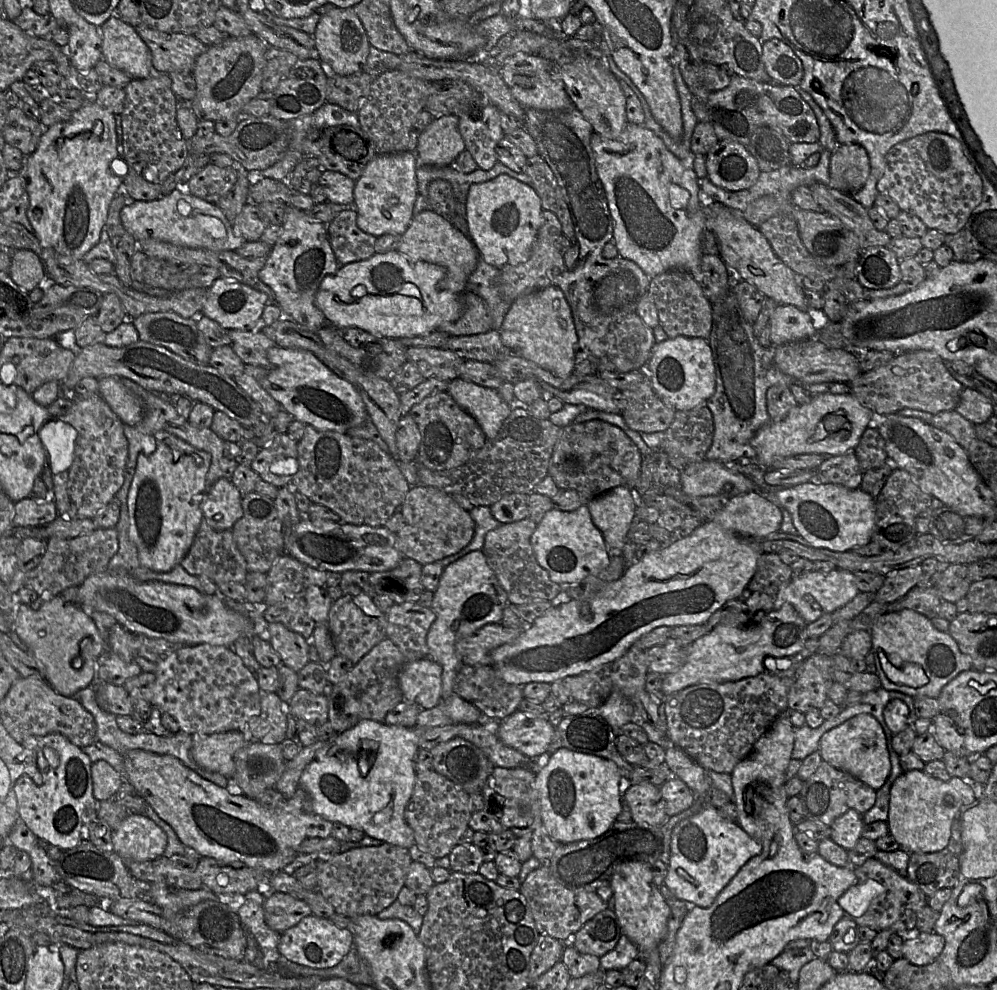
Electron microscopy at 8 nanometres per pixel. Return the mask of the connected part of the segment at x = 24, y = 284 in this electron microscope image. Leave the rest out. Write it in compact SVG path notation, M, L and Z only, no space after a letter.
M20 249L11 252L11 265L8 274L26 292L39 287L43 282L45 283L46 273L43 262L32 250Z

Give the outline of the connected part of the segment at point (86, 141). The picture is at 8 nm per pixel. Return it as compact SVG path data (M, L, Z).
M94 99L75 110L65 122L45 128L35 151L23 166L26 192L29 197L28 218L40 242L56 254L83 259L100 240L108 210L114 197L123 193L123 181L130 165L123 155L121 118Z

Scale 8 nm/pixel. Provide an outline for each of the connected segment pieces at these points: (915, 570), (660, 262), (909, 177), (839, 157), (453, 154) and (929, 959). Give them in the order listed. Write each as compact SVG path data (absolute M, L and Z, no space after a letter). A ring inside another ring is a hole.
M918 565L889 572L876 593L875 601L890 604L899 600L911 589L920 585L922 572L922 568Z
M629 122L616 139L607 139L594 132L591 147L614 222L612 243L619 256L636 263L650 279L669 270L688 273L695 270L704 254L701 242L707 230L704 196L695 172L687 169L663 140L645 125Z
M927 132L902 141L888 151L885 160L885 171L877 182L879 193L890 196L901 211L918 217L928 229L937 229L944 235L961 231L981 201L980 177L965 157L961 143L945 133Z
M842 144L831 154L830 187L853 193L864 186L869 174L869 156L861 145Z
M454 114L441 115L432 120L418 140L415 153L420 164L454 166L458 155L466 149L458 123L458 116Z
M919 932L914 938L904 940L902 945L903 957L917 966L924 966L938 960L945 939L943 936L933 932Z

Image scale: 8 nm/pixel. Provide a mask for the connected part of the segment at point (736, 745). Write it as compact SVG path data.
M799 654L793 657L782 657L782 658L766 657L763 660L763 666L767 672L758 674L757 676L744 678L738 681L706 682L706 683L696 684L696 685L688 686L671 695L665 696L663 703L664 703L664 709L666 715L667 736L670 740L670 743L682 749L682 751L684 751L696 763L701 765L705 770L712 770L718 773L731 774L735 766L743 759L749 756L755 743L758 741L758 739L761 736L763 736L770 729L770 727L779 717L779 715L788 709L788 704L787 704L788 692L794 682L796 670L801 662L802 662L802 658L800 657Z

